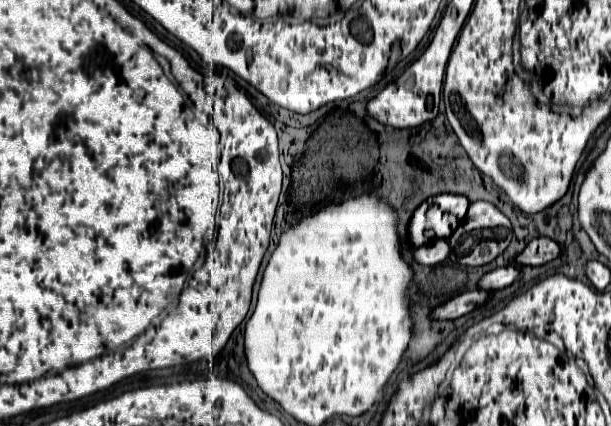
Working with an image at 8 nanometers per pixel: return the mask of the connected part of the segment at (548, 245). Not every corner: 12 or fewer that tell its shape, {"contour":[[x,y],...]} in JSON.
{"contour":[[535,238],[517,256],[519,264],[541,266],[561,254],[551,238]]}

